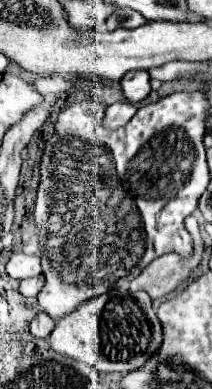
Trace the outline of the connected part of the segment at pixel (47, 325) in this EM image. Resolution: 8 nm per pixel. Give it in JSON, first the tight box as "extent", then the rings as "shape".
{"extent":[30,312,54,338],"shape":[[[38,312],[36,318],[30,322],[30,332],[32,336],[38,336],[38,338],[46,338],[54,328],[54,320],[46,314],[46,312]]]}

